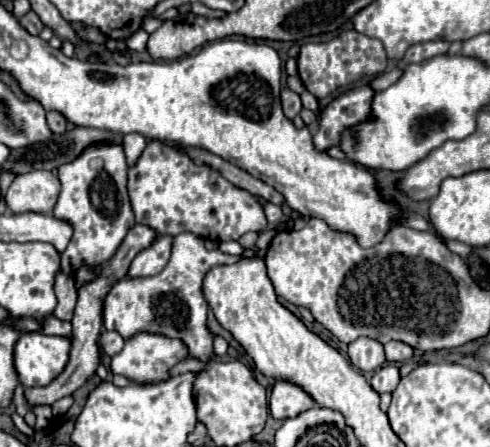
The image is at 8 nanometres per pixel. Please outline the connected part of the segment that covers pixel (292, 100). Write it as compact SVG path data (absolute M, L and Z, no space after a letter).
M284 88L282 90L282 108L284 108L284 112L286 112L288 118L294 118L302 110L300 96L296 92L292 92L290 88Z

